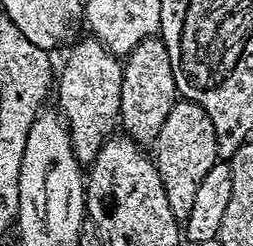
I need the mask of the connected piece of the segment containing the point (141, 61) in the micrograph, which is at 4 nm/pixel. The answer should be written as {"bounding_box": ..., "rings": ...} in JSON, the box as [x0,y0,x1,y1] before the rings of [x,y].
{"bounding_box":[118,36,178,146],"rings":[[[161,36],[144,39],[124,58],[118,112],[121,128],[126,128],[123,130],[139,145],[153,146],[160,135],[160,127],[164,127],[164,119],[168,119],[168,111],[172,111],[177,100],[178,88],[172,75],[172,59],[168,59],[168,47]]]}

